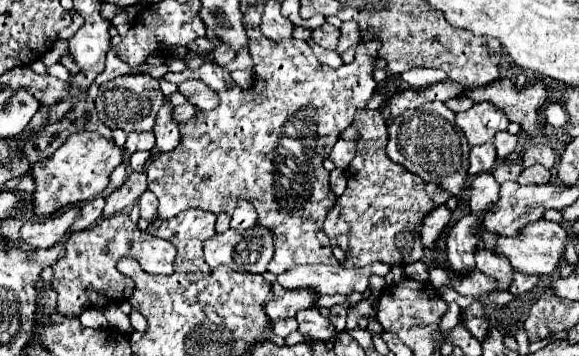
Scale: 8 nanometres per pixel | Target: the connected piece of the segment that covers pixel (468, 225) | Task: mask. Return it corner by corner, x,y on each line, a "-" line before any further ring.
469,213
463,219
459,219
447,233
447,257
453,273
457,275
467,275
475,271
473,253
477,249
477,237
473,237
471,231
477,225
481,225
481,219

